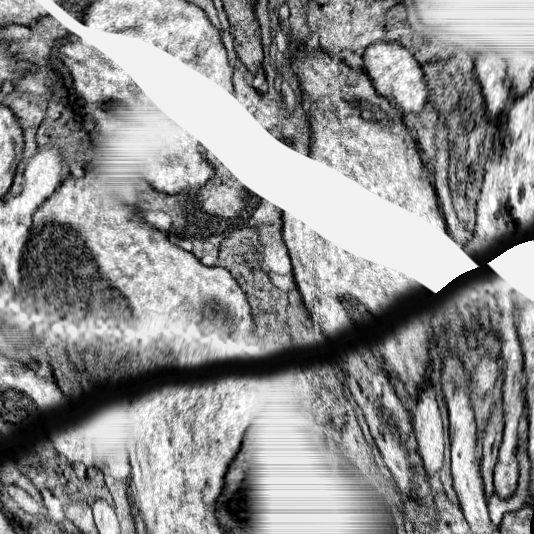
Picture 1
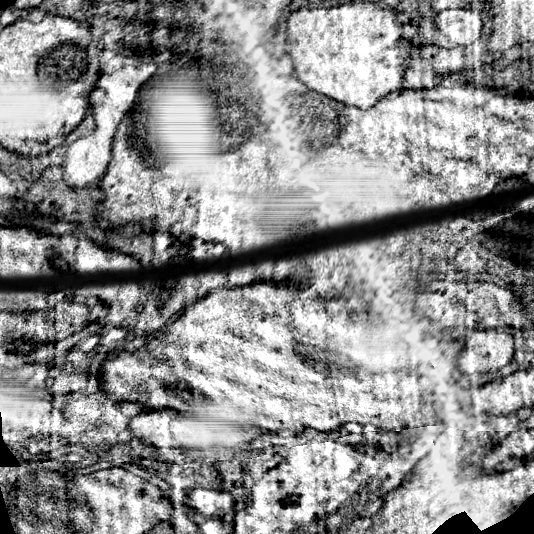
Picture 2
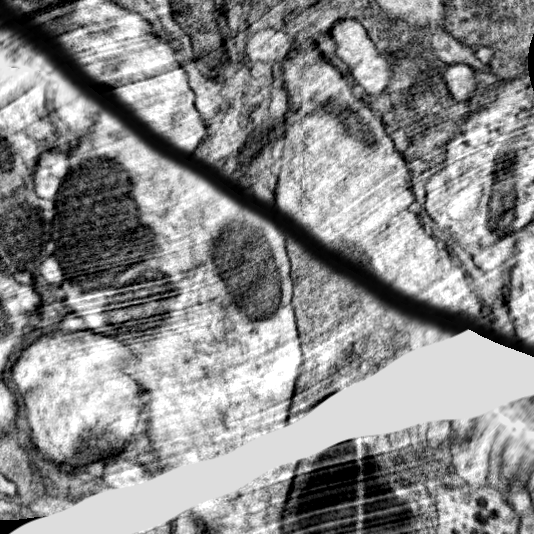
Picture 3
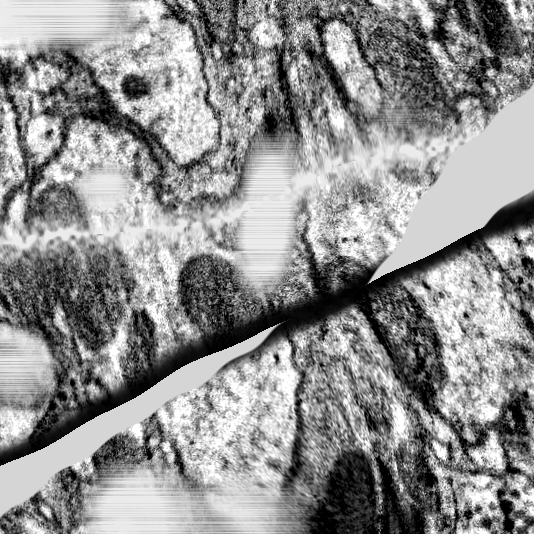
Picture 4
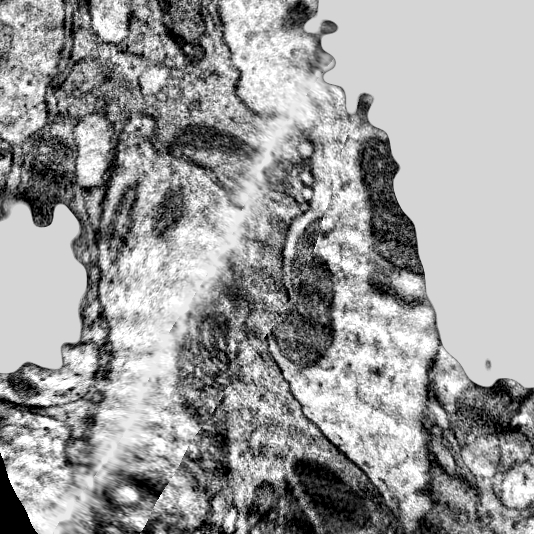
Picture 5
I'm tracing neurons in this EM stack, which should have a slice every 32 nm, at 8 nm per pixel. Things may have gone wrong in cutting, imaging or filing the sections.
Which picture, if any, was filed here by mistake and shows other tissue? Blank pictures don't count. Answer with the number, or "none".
none

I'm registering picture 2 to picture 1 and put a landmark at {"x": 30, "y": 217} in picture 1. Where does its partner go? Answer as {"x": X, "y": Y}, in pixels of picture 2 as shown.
{"x": 118, "y": 124}

